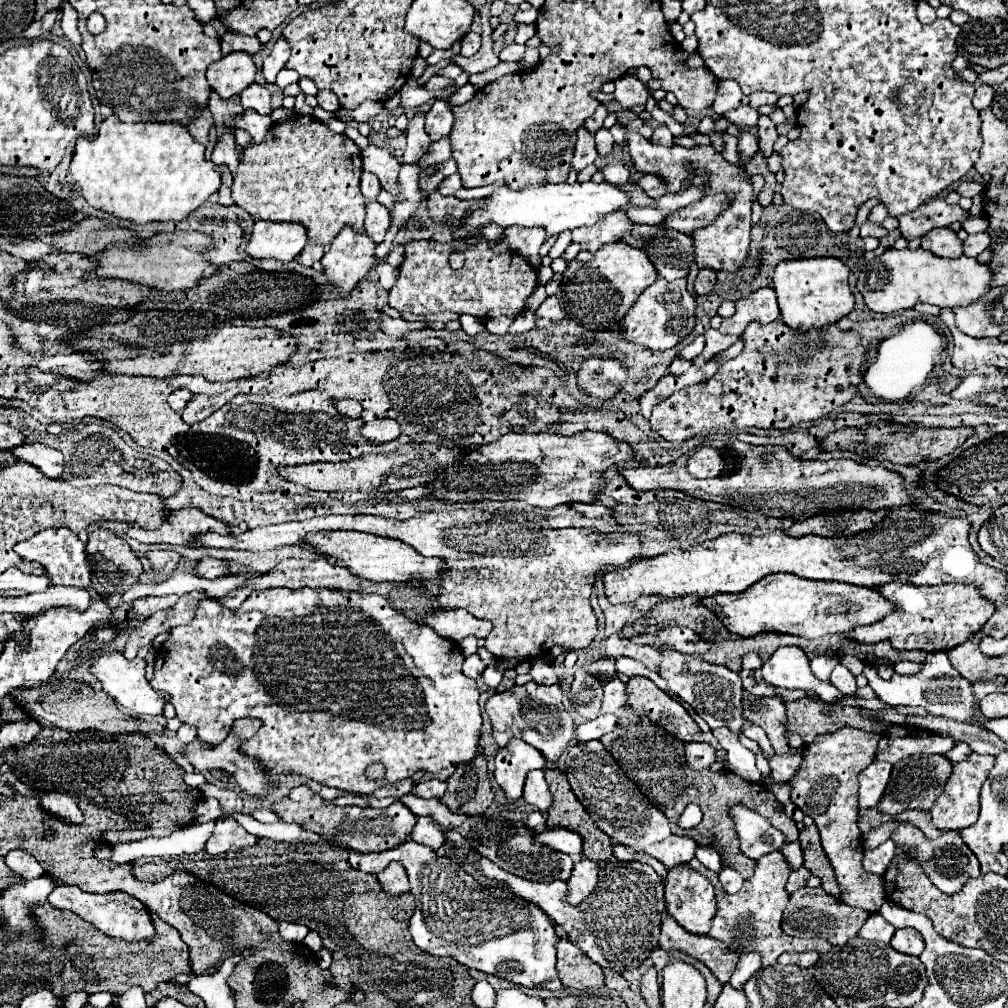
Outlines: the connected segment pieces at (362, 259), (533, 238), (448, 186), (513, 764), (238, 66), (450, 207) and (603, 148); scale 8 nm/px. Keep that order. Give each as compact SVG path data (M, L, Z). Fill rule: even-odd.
M344 227L320 259L326 283L334 285L342 297L348 295L376 263L374 249L376 245L368 235L354 233L350 227Z
M510 227L502 235L516 253L524 255L526 259L536 259L540 245L544 243L544 231L540 229L520 229L520 227Z
M458 173L446 177L446 179L438 185L438 191L440 191L442 195L452 195L452 193L456 193L458 189L462 189L462 179L460 179Z
M512 739L508 747L502 747L496 755L494 777L502 787L506 801L518 801L522 797L526 773L532 769L544 769L544 765L540 751L522 739Z
M232 53L222 57L218 63L212 63L206 71L208 85L228 101L232 95L240 95L248 85L254 83L256 65L252 57L244 53Z
M438 191L428 195L430 219L436 223L440 223L440 219L444 219L446 213L452 213L456 217L464 217L468 211L472 211L472 207L476 207L476 199L474 201L460 201L456 197L442 197Z
M602 127L594 137L596 137L596 151L598 151L598 155L606 157L612 151L612 147L614 147L614 139L612 139L610 129Z

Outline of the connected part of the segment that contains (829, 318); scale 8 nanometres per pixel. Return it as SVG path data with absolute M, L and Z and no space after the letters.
M834 257L782 261L774 271L774 285L772 285L778 295L782 315L780 319L798 333L838 323L854 309L854 295L848 287L848 275L850 269Z

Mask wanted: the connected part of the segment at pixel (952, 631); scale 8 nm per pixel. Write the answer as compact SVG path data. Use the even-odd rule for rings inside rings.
M886 583L874 587L884 599L896 605L882 621L868 627L854 629L848 637L856 643L890 641L894 649L922 649L922 651L950 651L958 643L964 643L970 635L984 627L994 613L994 603L986 599L974 585L938 585L916 587L912 583Z

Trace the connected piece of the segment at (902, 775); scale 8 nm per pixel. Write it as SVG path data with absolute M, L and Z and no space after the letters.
M912 755L898 761L892 769L892 779L888 783L888 791L884 793L882 803L878 805L880 813L896 815L906 809L930 809L934 801L940 797L948 777L952 773L952 763L944 755Z

